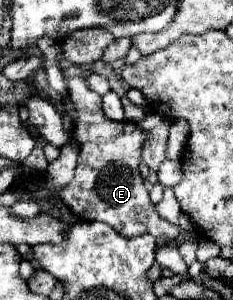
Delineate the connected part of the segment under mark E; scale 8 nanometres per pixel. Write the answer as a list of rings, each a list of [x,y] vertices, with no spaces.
[[[65,76],[65,86],[77,110],[77,140],[83,144],[77,162],[77,190],[69,190],[69,198],[63,198],[65,206],[69,206],[79,220],[105,222],[117,234],[127,238],[151,234],[165,242],[179,240],[183,234],[181,226],[163,220],[155,212],[155,206],[149,200],[149,190],[139,176],[137,162],[145,142],[141,126],[109,120],[103,114],[101,96],[87,88],[85,78]]]

